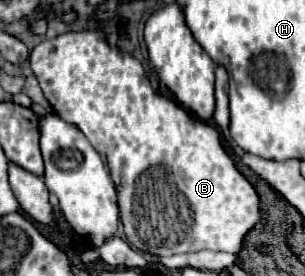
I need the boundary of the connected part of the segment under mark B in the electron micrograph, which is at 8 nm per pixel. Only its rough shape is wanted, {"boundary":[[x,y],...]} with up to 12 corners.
{"boundary":[[86,30],[30,66],[106,156],[124,234],[240,252],[256,190],[212,126]]}

